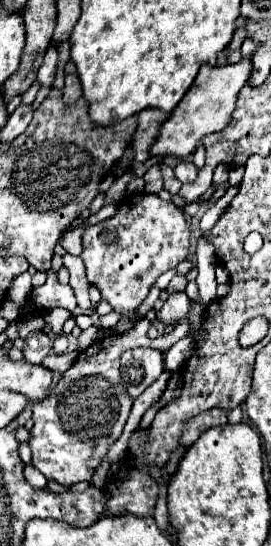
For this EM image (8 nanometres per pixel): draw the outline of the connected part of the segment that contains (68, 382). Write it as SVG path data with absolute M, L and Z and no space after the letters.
M185 317L169 333L165 333L157 339L149 339L149 335L147 335L149 325L151 323L147 319L139 319L137 325L127 333L115 333L115 335L109 335L105 339L99 339L85 353L79 355L79 359L73 363L71 369L67 369L63 373L63 377L57 383L57 387L53 389L51 397L37 401L37 403L27 403L27 405L33 407L33 423L35 423L35 427L31 429L31 437L29 437L29 447L33 451L33 467L37 467L47 477L47 481L59 481L67 487L75 485L79 481L91 481L97 465L107 455L107 449L123 433L129 411L133 407L133 399L127 393L127 389L123 389L121 379L119 379L119 357L121 357L121 353L125 349L131 349L131 347L155 347L157 351L167 351L171 345L175 345L179 339L183 339L191 331L189 319Z

